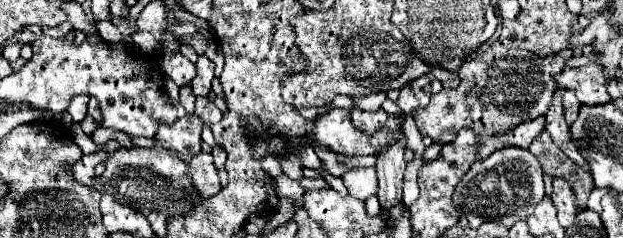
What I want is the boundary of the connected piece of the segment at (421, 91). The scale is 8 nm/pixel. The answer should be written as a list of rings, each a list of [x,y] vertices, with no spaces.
[[[424,75],[415,79],[409,84],[413,95],[415,95],[417,101],[419,101],[420,107],[425,107],[430,101],[431,97],[431,79],[428,75]]]

